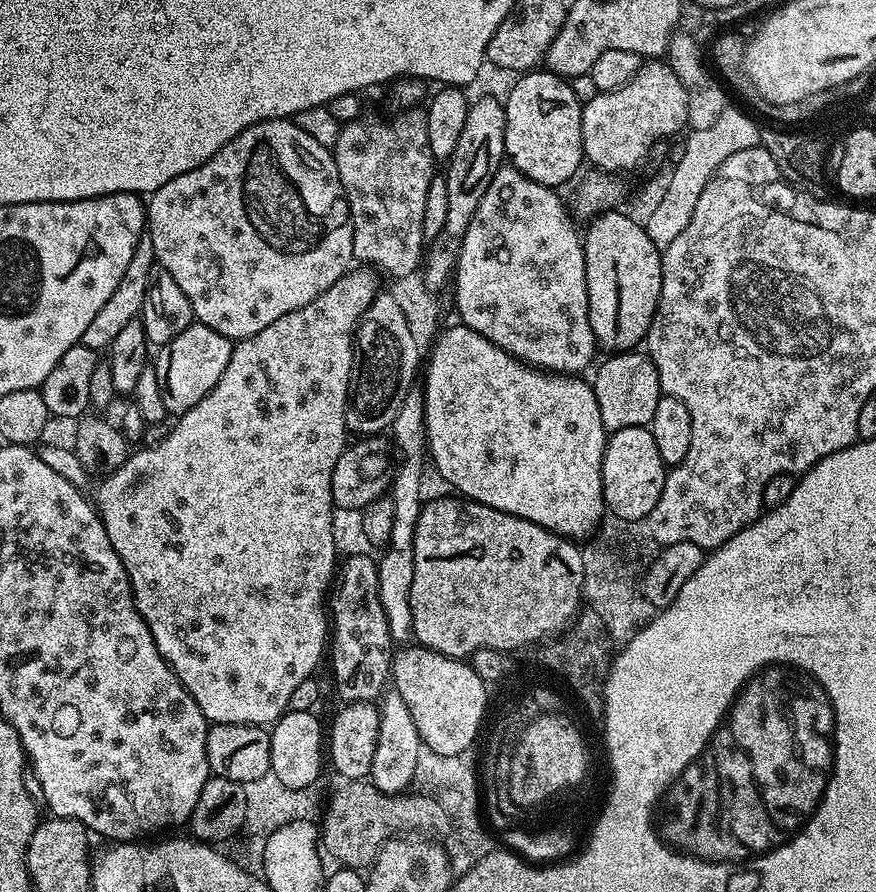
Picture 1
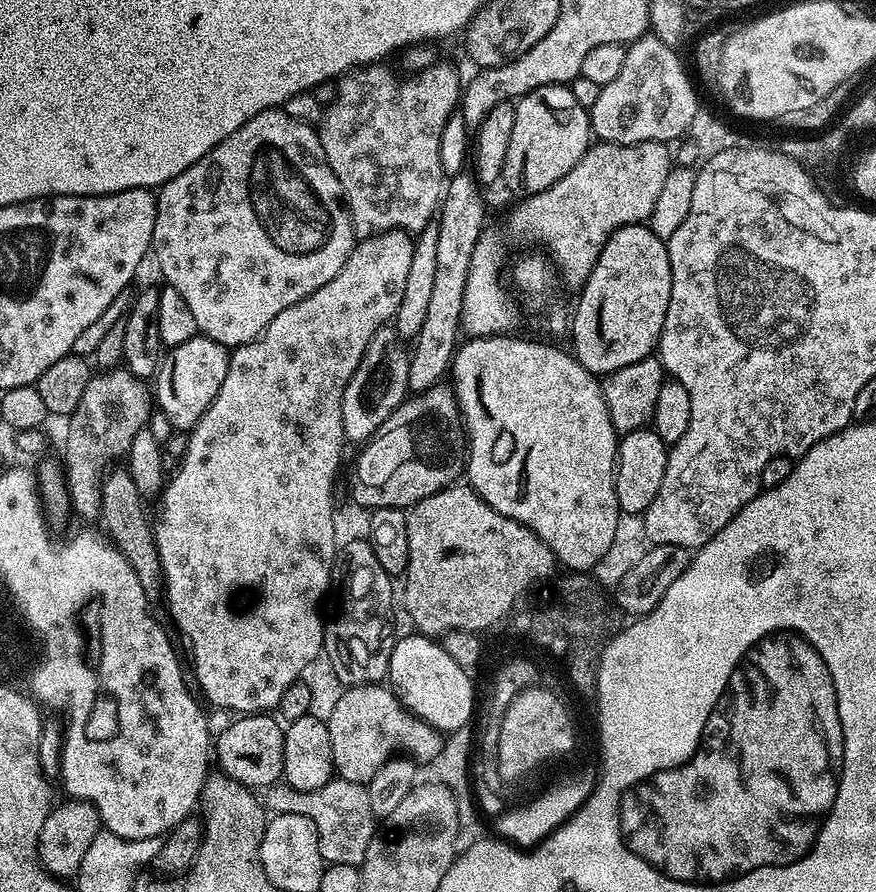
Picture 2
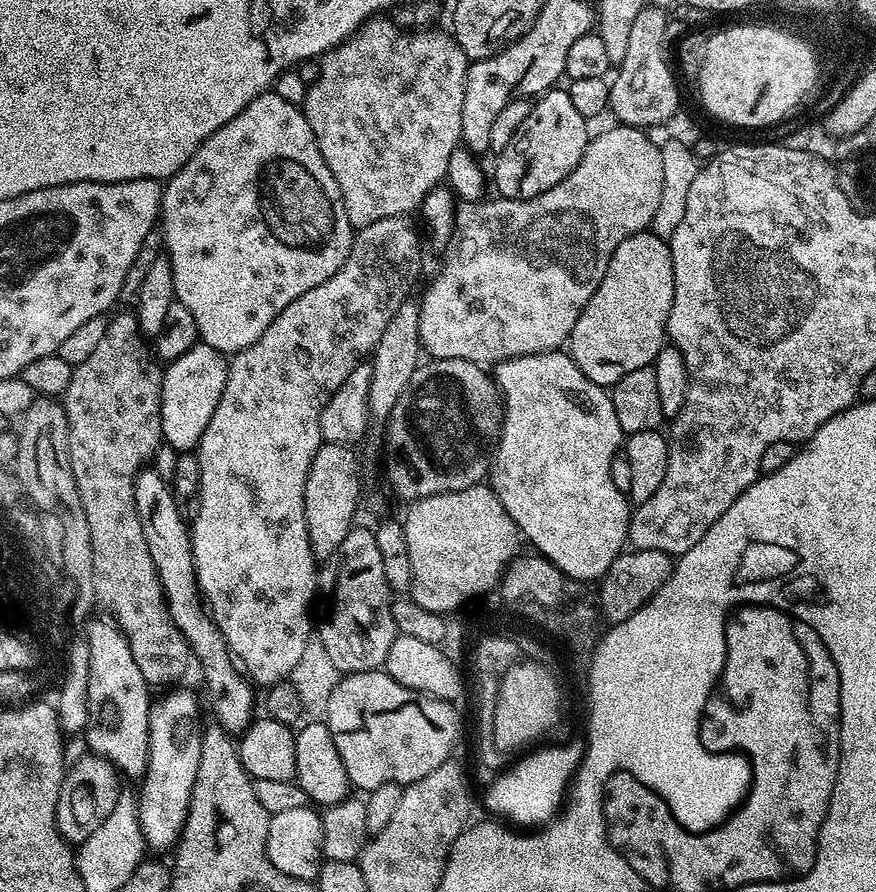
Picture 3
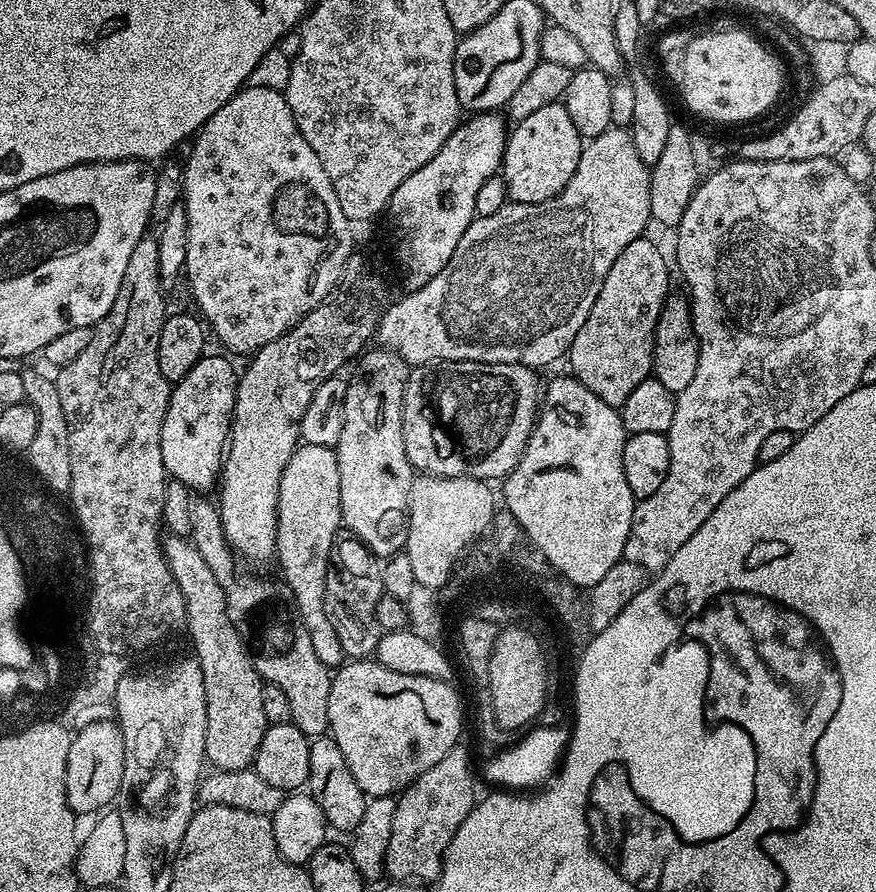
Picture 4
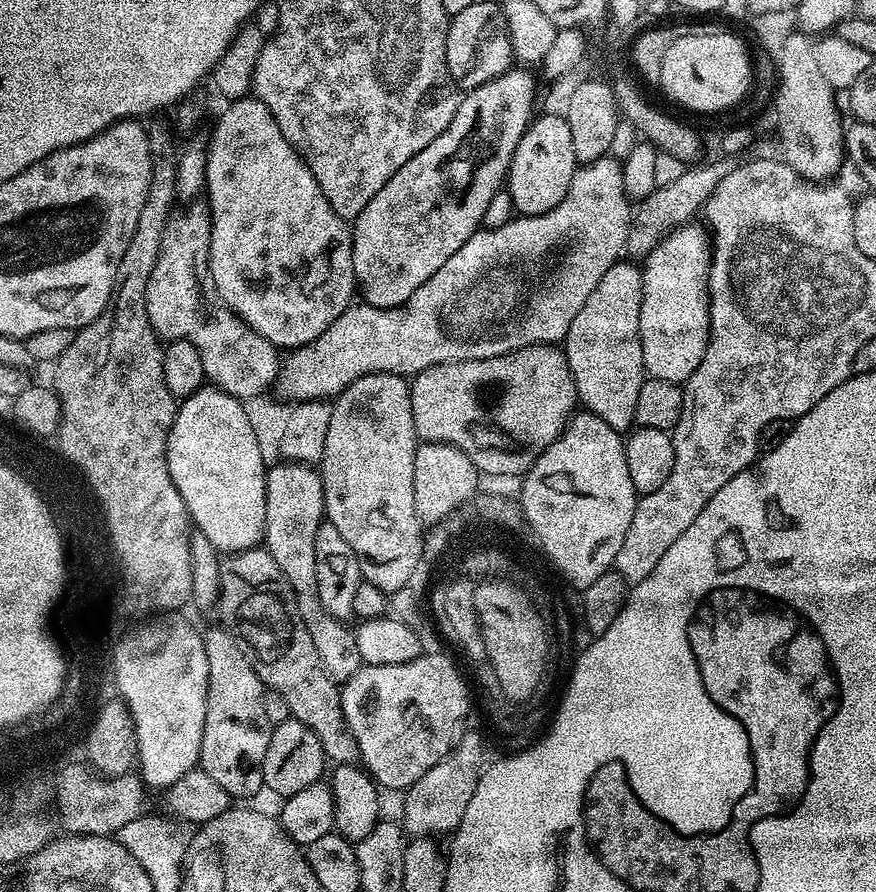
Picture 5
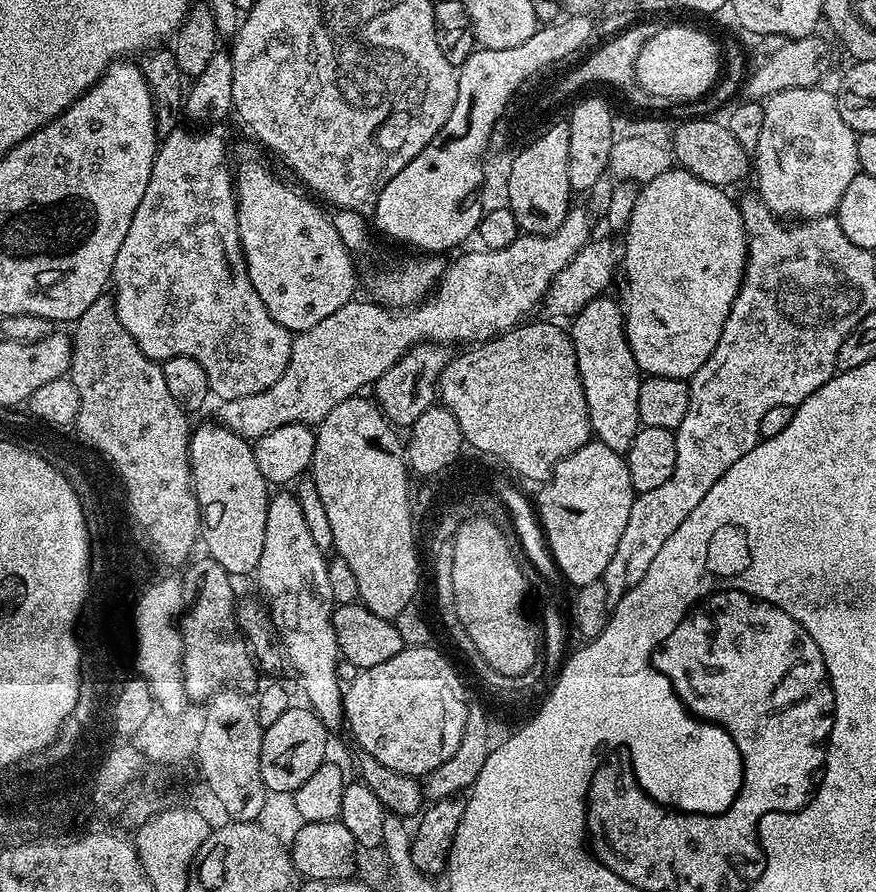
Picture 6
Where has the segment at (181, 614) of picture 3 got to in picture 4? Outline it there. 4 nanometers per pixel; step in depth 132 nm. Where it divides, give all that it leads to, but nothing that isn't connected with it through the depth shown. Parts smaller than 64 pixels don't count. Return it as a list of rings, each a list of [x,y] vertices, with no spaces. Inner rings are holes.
[[[168,534],[163,537],[164,557],[174,580],[184,595],[186,602],[186,633],[192,639],[195,659],[200,661],[202,682],[206,694],[206,742],[204,754],[213,769],[242,770],[252,768],[258,746],[262,746],[264,732],[268,729],[266,710],[262,710],[262,690],[265,681],[261,680],[252,665],[244,637],[230,622],[226,594],[214,578],[214,570],[206,566],[202,554],[192,544],[188,536]]]

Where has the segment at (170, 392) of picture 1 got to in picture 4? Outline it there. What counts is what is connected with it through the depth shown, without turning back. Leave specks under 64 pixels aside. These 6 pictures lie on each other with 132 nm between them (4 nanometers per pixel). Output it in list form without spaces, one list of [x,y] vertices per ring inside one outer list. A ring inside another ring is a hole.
[[[205,354],[201,360],[186,374],[186,378],[174,385],[170,394],[170,402],[166,410],[166,418],[162,422],[162,462],[169,477],[182,482],[196,494],[208,494],[217,487],[220,470],[226,455],[226,445],[230,439],[232,427],[232,411],[236,401],[236,382],[238,368],[235,368],[229,357]]]

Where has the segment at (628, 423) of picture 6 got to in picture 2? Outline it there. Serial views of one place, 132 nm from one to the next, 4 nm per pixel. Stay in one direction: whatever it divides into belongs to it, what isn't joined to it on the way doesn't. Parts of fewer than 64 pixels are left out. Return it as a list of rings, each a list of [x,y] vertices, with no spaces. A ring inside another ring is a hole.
[[[647,223],[627,224],[614,230],[602,246],[602,252],[598,254],[598,262],[594,262],[590,278],[584,283],[584,287],[579,289],[580,301],[576,304],[576,313],[573,316],[571,313],[570,316],[570,348],[576,361],[590,373],[607,374],[614,370],[622,370],[622,366],[642,362],[642,358],[653,355],[660,342],[662,322],[666,322],[666,306],[670,306],[671,285],[672,271],[667,243],[660,240]]]

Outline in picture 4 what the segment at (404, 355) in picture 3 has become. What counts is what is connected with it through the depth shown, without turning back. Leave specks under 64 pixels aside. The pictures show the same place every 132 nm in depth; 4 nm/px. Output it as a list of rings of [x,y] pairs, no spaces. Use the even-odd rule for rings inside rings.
[[[383,346],[369,347],[359,357],[356,366],[356,373],[350,376],[348,380],[348,393],[344,403],[344,425],[342,426],[342,434],[335,446],[337,460],[341,468],[341,518],[343,520],[343,527],[345,529],[348,528],[347,531],[355,536],[357,540],[362,541],[365,548],[370,549],[377,558],[387,558],[395,556],[397,552],[402,552],[404,550],[404,543],[408,541],[408,503],[410,502],[410,486],[412,485],[414,469],[406,458],[406,442],[402,438],[402,402],[404,401],[404,391],[406,390],[410,366],[397,352]]]

